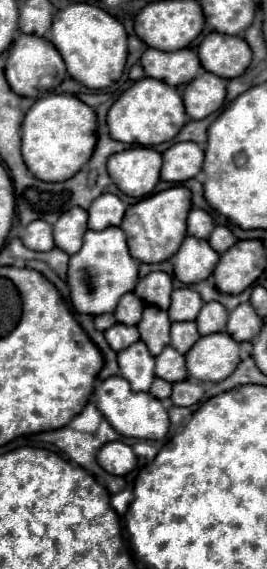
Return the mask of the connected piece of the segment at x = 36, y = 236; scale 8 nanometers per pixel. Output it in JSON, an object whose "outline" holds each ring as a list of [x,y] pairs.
{"outline":[[[33,221],[25,227],[23,245],[31,251],[51,251],[55,247],[53,243],[53,227],[45,221]]]}

